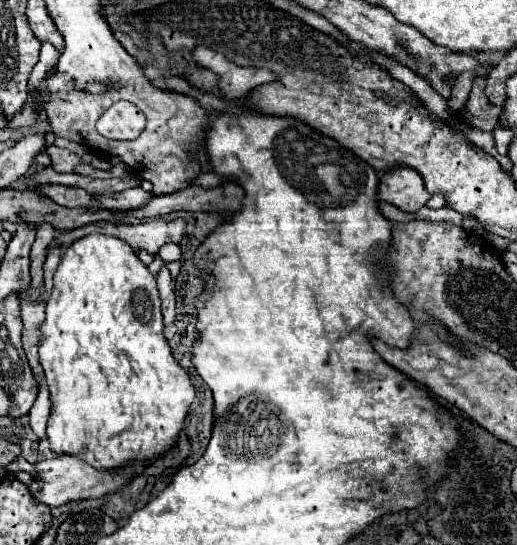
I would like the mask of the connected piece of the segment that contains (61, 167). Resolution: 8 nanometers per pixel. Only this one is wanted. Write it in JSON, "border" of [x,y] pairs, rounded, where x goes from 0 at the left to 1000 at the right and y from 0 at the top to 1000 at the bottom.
{"border":[[[99,264],[91,268],[91,283],[99,290],[99,308],[114,319],[126,319],[126,316],[145,316],[145,308],[153,301],[161,301],[157,286],[149,286],[145,279],[130,275],[130,272],[114,272],[110,264]]]}

